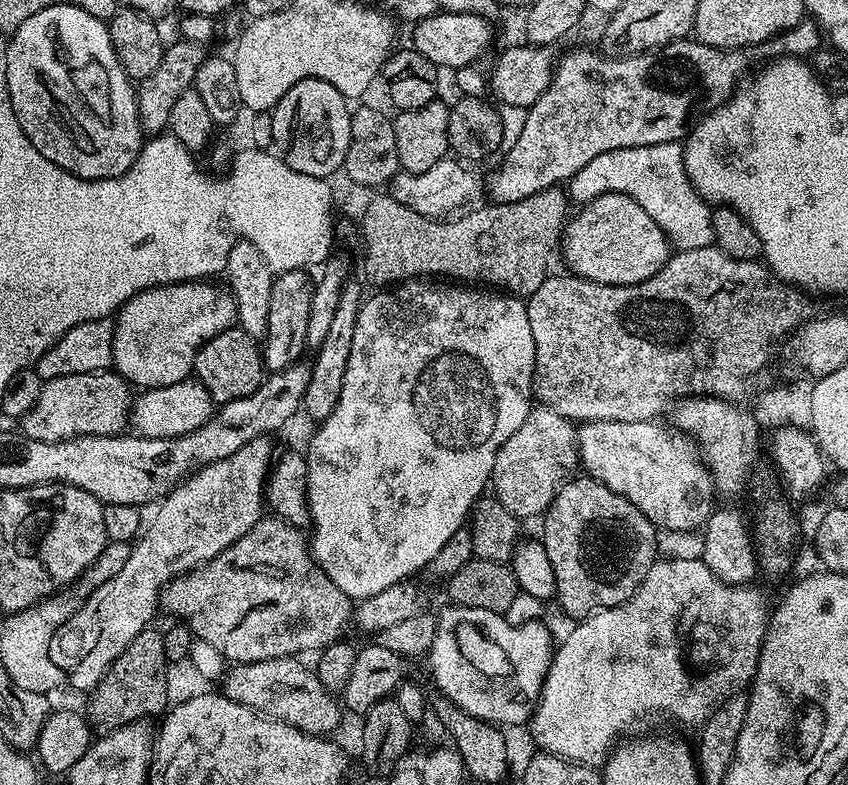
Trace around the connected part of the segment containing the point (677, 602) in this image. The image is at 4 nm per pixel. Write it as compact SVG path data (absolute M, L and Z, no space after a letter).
M696 558L696 560L657 559L656 564L650 566L650 570L644 581L638 586L638 590L626 603L613 608L602 608L600 611L584 617L561 644L559 641L558 647L552 654L548 677L545 678L540 697L536 700L536 709L532 711L530 729L532 728L532 740L537 744L535 747L539 751L549 752L552 756L560 756L564 760L574 760L577 764L600 766L611 756L612 750L617 747L618 742L625 738L635 737L637 734L644 734L640 732L654 727L660 719L677 720L680 724L703 725L719 704L724 703L729 696L735 696L741 690L747 689L753 678L756 677L756 667L760 661L764 636L768 633L769 619L770 603L768 604L767 598L756 589L756 586L722 582L700 558Z

